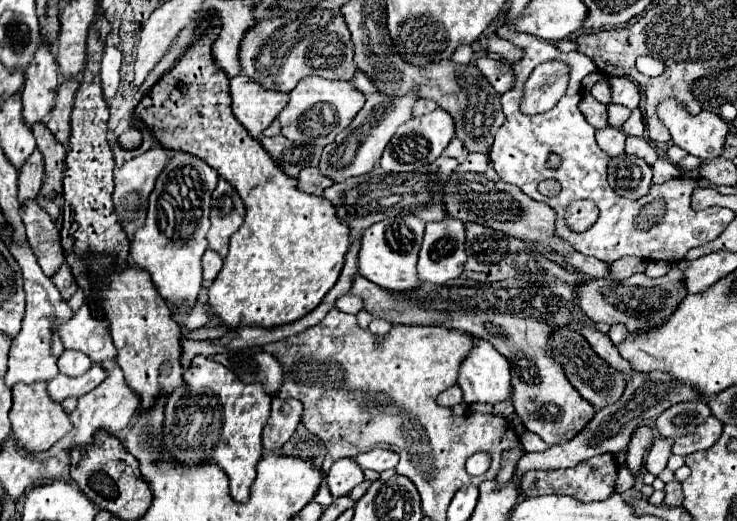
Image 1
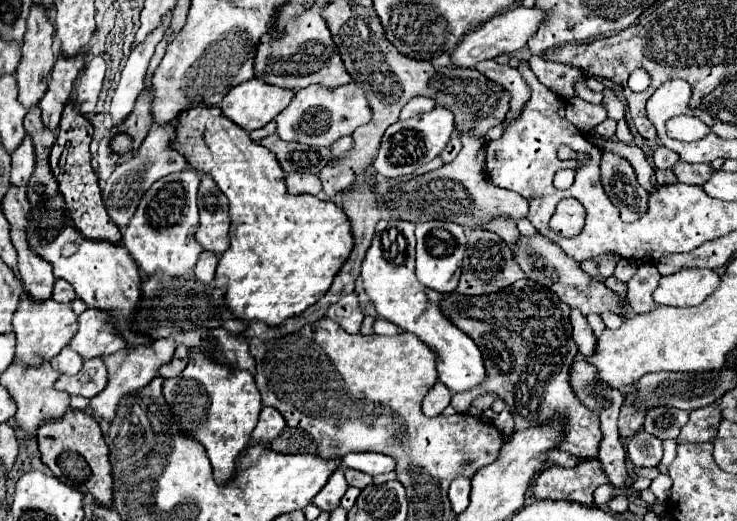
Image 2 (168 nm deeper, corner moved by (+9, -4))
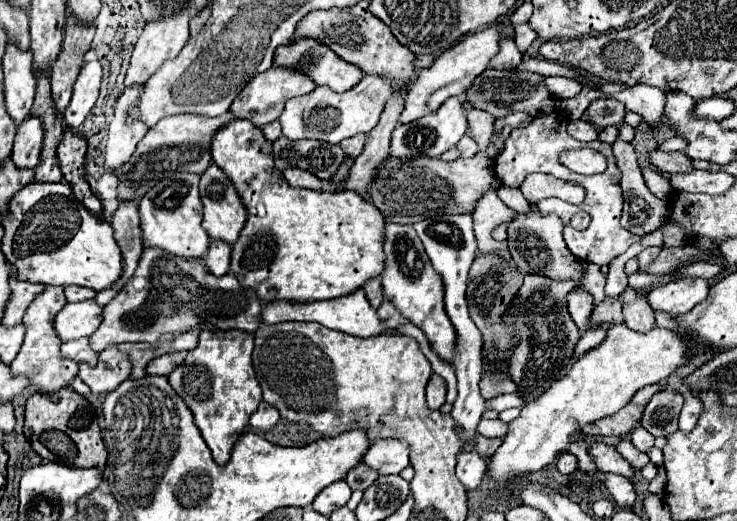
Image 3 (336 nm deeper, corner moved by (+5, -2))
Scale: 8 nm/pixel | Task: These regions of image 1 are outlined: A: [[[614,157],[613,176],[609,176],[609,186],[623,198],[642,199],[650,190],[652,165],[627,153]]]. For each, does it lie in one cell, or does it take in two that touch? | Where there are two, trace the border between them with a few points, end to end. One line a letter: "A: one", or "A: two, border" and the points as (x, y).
A: one

